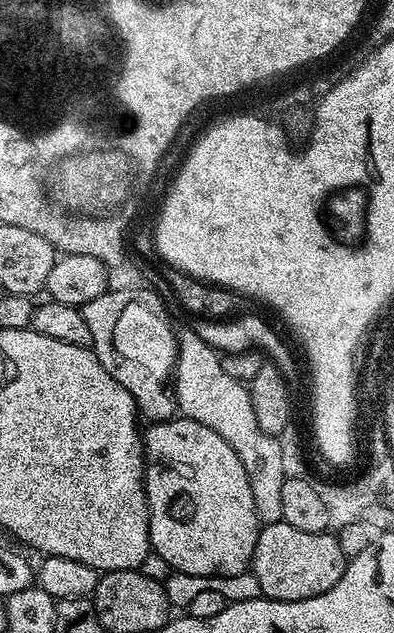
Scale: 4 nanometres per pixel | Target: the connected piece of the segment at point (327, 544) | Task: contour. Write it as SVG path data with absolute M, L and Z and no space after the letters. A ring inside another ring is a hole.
M281 519L261 528L250 573L256 576L257 590L271 601L301 601L330 591L342 579L345 564L342 547L331 532L298 531L298 527L290 527Z

